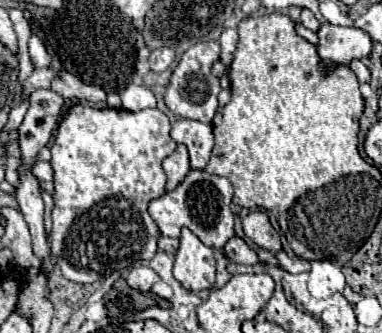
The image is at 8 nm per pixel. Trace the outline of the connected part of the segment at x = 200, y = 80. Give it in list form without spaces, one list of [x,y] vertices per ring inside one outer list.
[[[216,41],[196,43],[182,55],[164,93],[164,101],[174,115],[184,117],[184,119],[196,119],[202,123],[212,123],[214,113],[218,109],[216,97],[220,93],[220,83],[218,83],[218,77],[214,77],[210,69],[212,69],[212,63],[218,61],[218,57],[220,57],[220,47]]]

